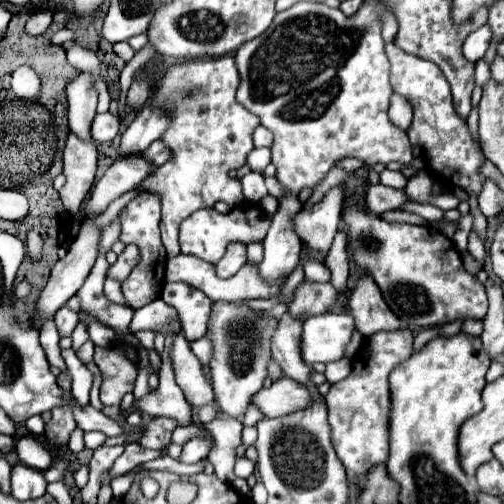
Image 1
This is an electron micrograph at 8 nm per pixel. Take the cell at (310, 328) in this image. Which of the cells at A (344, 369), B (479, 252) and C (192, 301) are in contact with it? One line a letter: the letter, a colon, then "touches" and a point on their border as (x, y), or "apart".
A: touches (335, 361)
B: apart
C: apart

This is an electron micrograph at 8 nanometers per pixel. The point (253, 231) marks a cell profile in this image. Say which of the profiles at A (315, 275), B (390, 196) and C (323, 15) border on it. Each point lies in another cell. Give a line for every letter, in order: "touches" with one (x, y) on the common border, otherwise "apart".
A: apart
B: apart
C: touches (268, 228)

